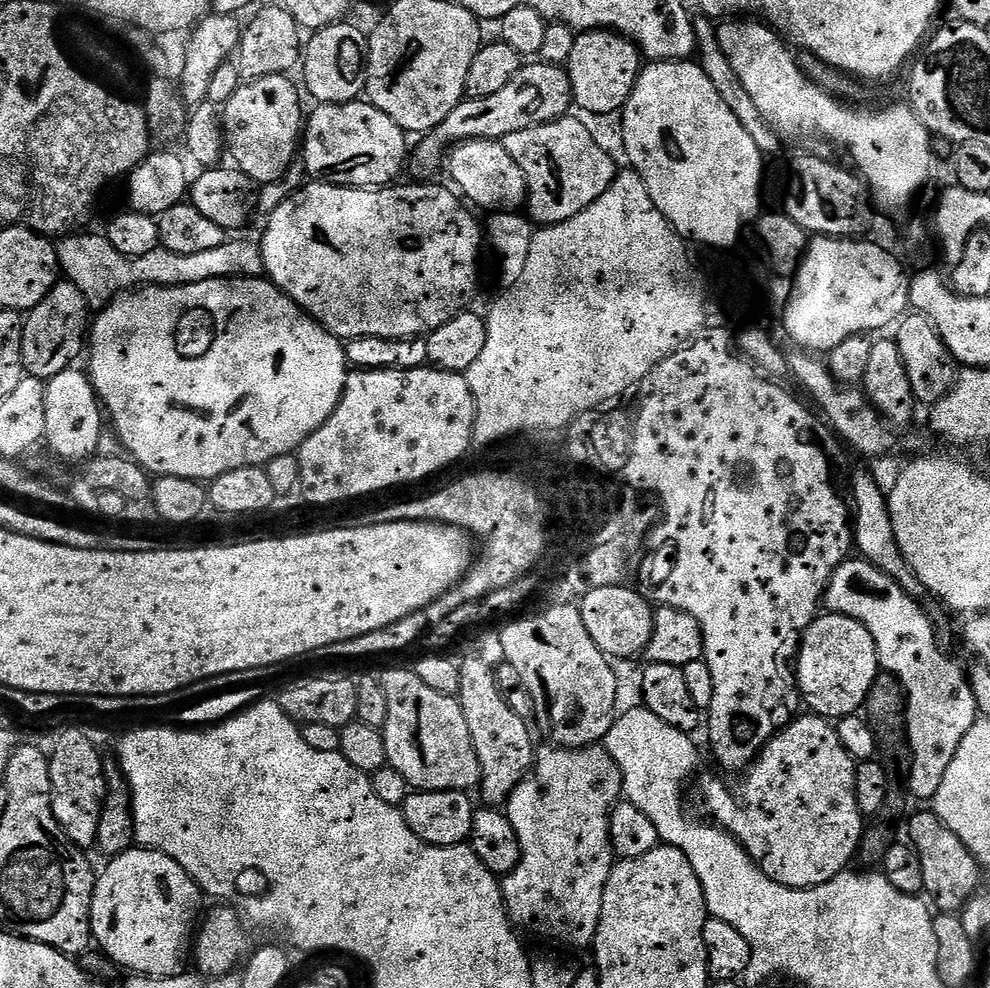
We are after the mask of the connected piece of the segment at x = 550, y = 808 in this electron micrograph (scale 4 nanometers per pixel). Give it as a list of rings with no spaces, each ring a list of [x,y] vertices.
[[[602,746],[590,748],[540,748],[537,751],[534,767],[525,776],[523,782],[512,791],[511,796],[506,801],[506,815],[508,821],[514,826],[514,834],[518,834],[518,842],[522,846],[522,858],[518,866],[509,876],[503,877],[502,887],[504,889],[504,906],[508,909],[508,919],[512,921],[517,929],[525,928],[528,932],[533,932],[536,936],[541,936],[544,940],[553,940],[556,944],[561,944],[564,948],[585,948],[591,949],[592,940],[598,930],[598,918],[602,918],[602,894],[606,894],[606,882],[612,873],[614,863],[614,853],[612,851],[612,839],[610,838],[610,818],[612,810],[621,803],[624,783],[622,774],[610,758],[608,751]]]

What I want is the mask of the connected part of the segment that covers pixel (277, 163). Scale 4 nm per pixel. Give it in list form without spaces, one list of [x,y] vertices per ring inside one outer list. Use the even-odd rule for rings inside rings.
[[[287,75],[267,76],[241,83],[240,89],[222,106],[224,142],[231,163],[251,178],[253,185],[276,184],[284,178],[298,156],[302,144],[302,129],[306,124],[306,112],[300,109],[301,89],[288,81]]]

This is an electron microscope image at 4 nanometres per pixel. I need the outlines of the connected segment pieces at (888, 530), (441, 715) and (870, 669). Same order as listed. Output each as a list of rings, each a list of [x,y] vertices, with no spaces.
[[[862,468],[856,471],[852,478],[852,496],[854,498],[852,506],[855,514],[852,520],[853,543],[857,553],[863,559],[870,561],[872,565],[878,566],[888,576],[894,578],[911,596],[921,597],[924,587],[901,554],[901,548],[898,546],[894,535],[894,526],[890,519],[888,497],[885,489],[882,490],[877,480],[866,469]]]
[[[392,668],[388,673],[383,673],[380,676],[380,685],[382,690],[386,690],[387,717],[386,726],[382,731],[386,742],[387,767],[398,770],[398,774],[402,774],[402,778],[406,778],[409,789],[412,790],[422,792],[468,792],[475,789],[480,783],[480,763],[478,762],[478,754],[474,750],[474,742],[470,738],[470,726],[466,726],[466,714],[462,710],[459,699],[456,696],[442,694],[438,690],[430,690],[430,686],[426,686],[426,682],[422,682],[422,678],[418,678],[415,671],[408,669],[407,672],[404,668]]]
[[[839,614],[817,615],[804,631],[794,667],[803,703],[808,703],[815,715],[832,722],[855,716],[867,705],[870,686],[881,671],[870,630],[862,622]]]

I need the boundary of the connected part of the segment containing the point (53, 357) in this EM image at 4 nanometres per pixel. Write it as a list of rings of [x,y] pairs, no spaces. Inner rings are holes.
[[[61,279],[52,287],[50,294],[46,294],[44,301],[27,313],[24,322],[24,366],[27,375],[47,382],[77,363],[80,351],[83,348],[85,351],[86,337],[90,332],[88,308],[90,301],[82,294],[82,290],[78,290],[78,286],[74,286],[69,280]]]

